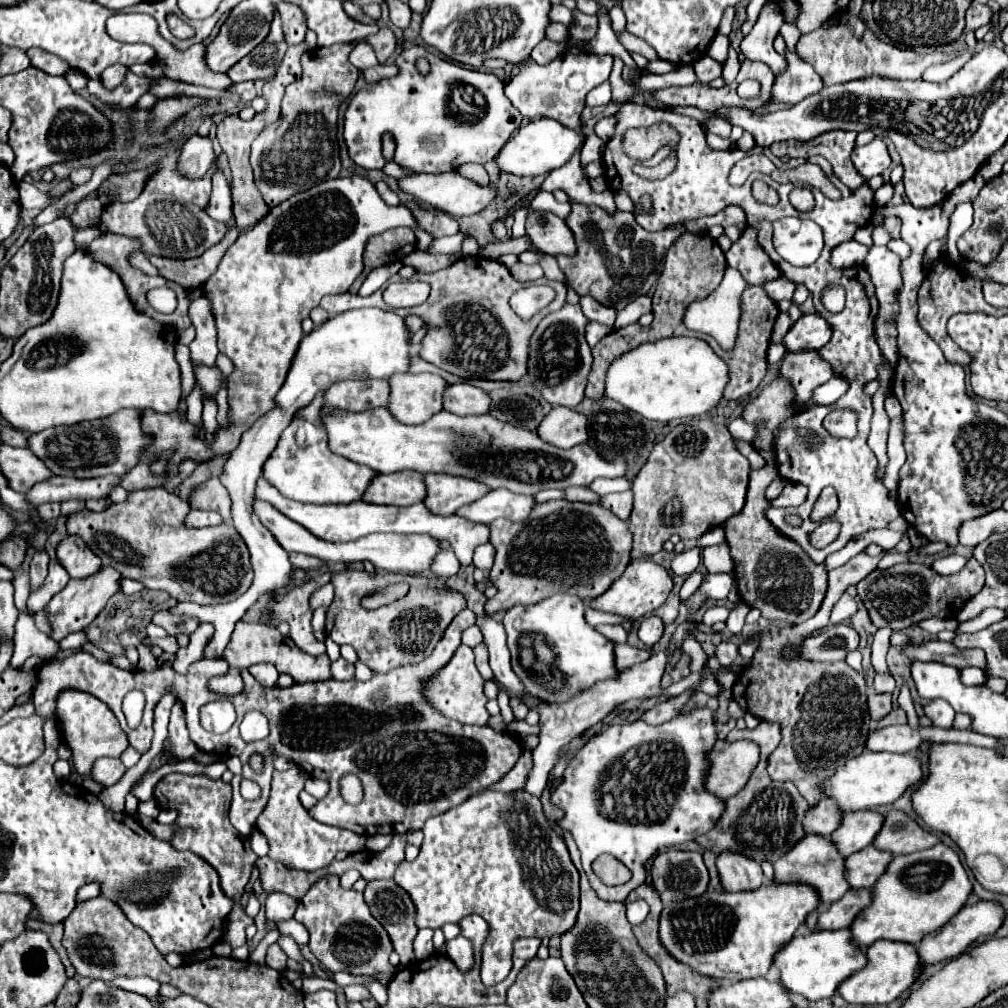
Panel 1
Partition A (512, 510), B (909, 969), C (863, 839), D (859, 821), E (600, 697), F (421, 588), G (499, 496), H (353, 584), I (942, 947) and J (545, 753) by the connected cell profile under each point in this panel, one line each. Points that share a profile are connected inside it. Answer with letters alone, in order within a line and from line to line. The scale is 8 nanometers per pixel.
A G
B
C D
E J
F H
I

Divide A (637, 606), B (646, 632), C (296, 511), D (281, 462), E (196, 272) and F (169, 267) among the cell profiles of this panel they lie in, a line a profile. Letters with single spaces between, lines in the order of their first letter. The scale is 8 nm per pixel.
A
B
C
D
E F

